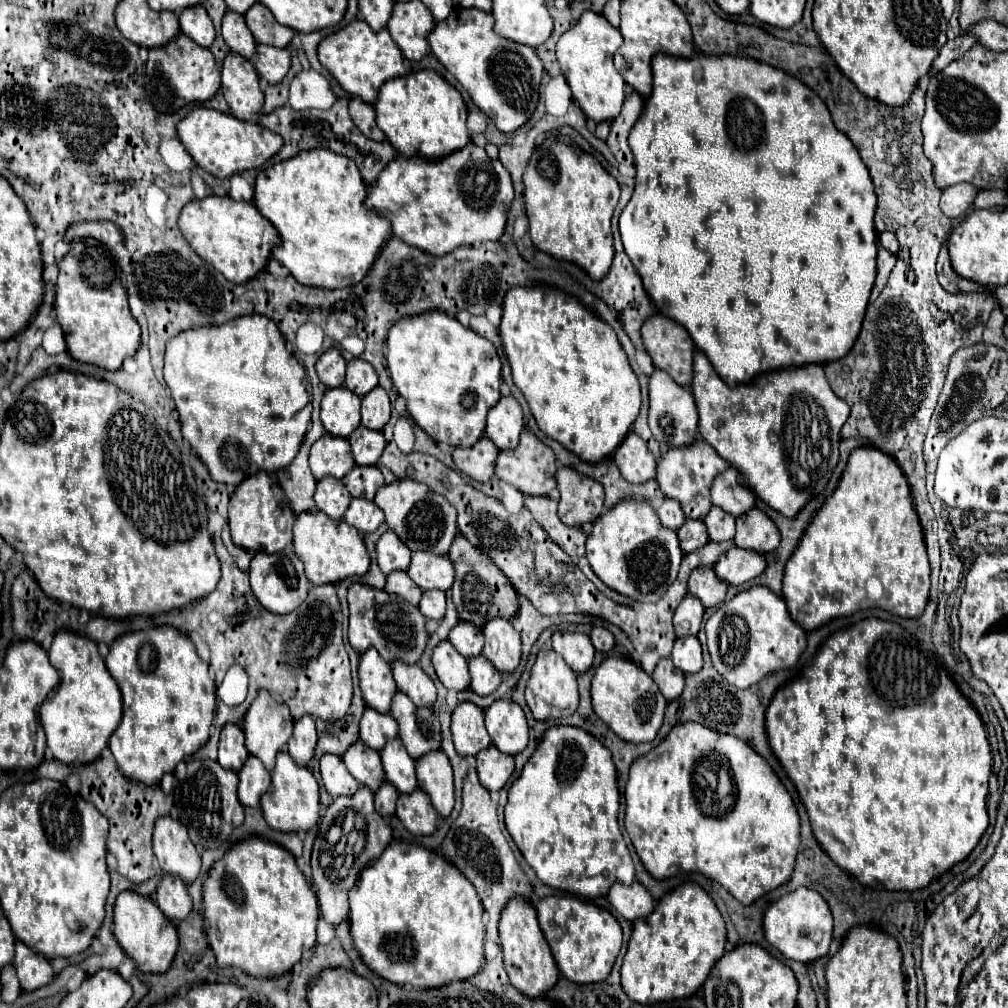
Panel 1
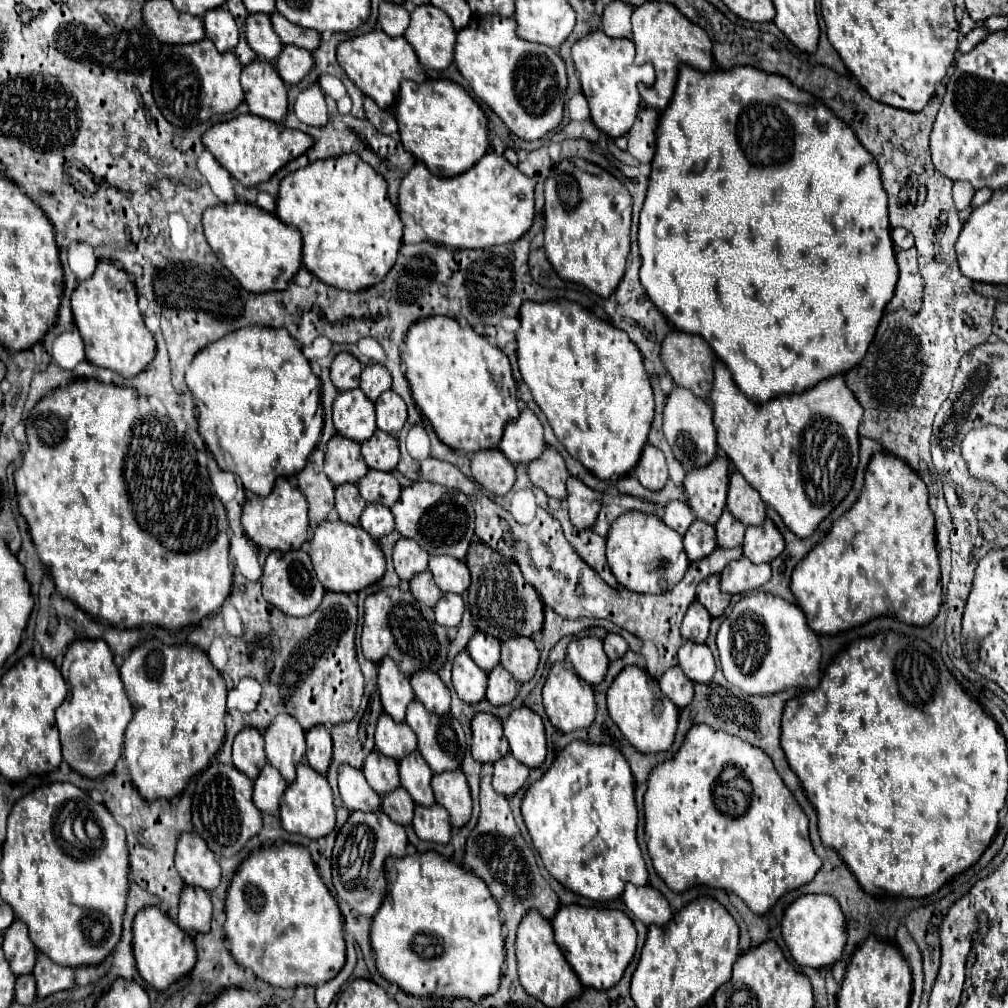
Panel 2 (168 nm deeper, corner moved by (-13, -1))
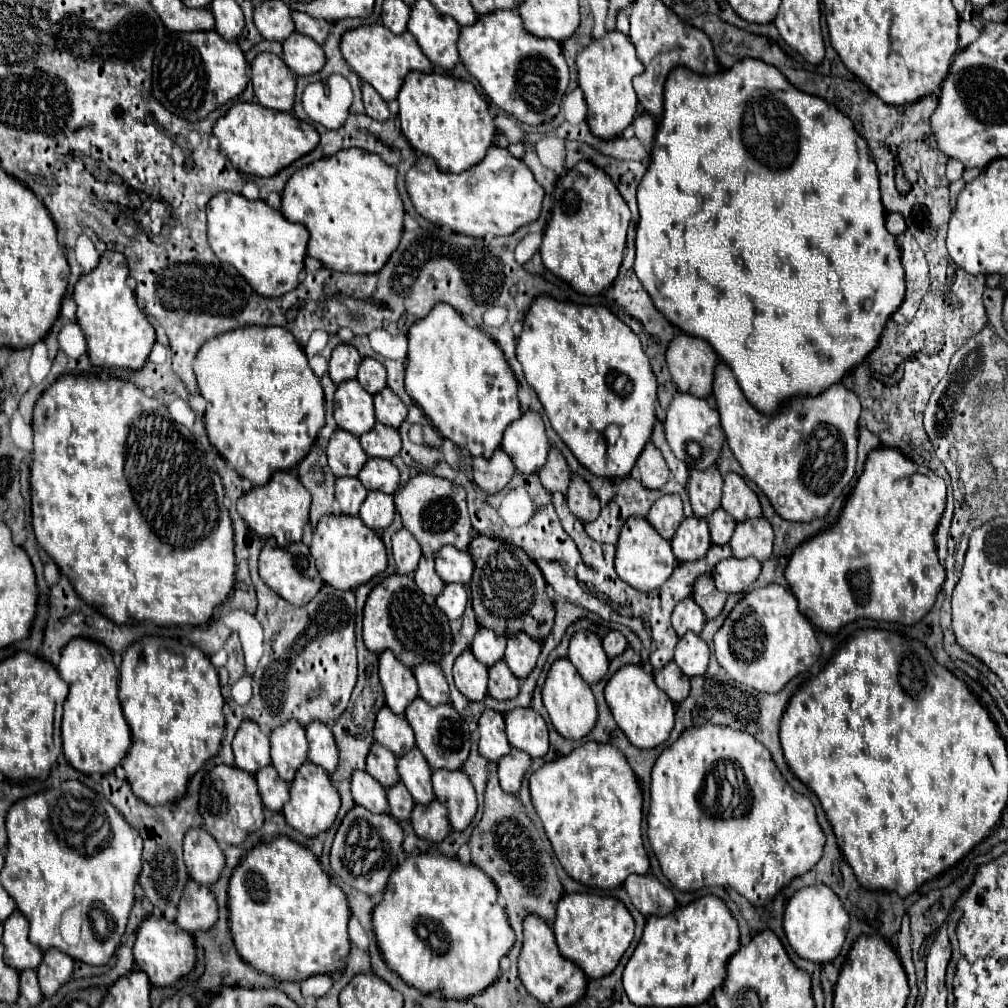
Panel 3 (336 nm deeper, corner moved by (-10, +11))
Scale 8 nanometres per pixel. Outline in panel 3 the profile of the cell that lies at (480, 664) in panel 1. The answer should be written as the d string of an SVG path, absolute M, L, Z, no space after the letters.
M504 660L496 662L488 668L490 682L488 682L488 694L496 700L508 700L518 694L518 678L510 672Z

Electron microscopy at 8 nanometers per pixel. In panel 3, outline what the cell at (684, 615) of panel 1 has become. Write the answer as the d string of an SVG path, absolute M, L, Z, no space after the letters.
M692 596L680 600L672 612L672 628L678 636L692 630L694 634L702 632L702 626L706 622L706 616L702 614L702 608L694 602Z

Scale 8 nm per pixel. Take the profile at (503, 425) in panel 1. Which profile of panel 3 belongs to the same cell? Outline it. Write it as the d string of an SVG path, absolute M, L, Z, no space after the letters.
M524 410L522 416L504 430L502 448L512 458L516 470L524 474L538 472L546 462L550 448L540 414L534 410Z

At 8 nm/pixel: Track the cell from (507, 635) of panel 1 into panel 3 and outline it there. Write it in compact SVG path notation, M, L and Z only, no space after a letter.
M510 634L508 636L504 660L506 660L508 668L518 678L526 678L532 672L538 654L540 654L540 642L538 640L530 638L526 634Z

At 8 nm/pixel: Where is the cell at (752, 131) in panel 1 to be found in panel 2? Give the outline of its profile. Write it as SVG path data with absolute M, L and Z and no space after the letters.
M681 66L675 94L669 108L661 114L657 128L657 152L649 176L649 192L639 220L639 250L643 260L639 278L657 310L671 320L677 330L701 336L729 366L737 386L755 404L765 404L781 394L805 392L823 378L845 374L849 368L859 364L877 332L887 302L895 294L899 278L887 220L887 194L883 190L875 158L863 150L853 130L811 94L795 88L779 74L767 74L749 66L709 74Z

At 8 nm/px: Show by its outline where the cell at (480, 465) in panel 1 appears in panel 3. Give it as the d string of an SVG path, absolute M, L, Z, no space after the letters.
M498 448L490 460L482 456L472 458L472 472L476 486L480 486L486 494L496 494L506 488L506 484L516 474L516 468L510 456L502 448Z

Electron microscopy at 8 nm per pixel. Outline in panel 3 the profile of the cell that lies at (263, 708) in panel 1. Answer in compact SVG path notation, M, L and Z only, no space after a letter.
M294 720L276 726L270 734L270 746L272 746L274 768L286 782L292 782L296 770L308 758L308 742L304 726Z

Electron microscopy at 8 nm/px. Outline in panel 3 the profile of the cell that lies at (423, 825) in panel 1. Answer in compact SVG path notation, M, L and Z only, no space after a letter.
M434 800L426 806L416 804L412 810L412 818L410 818L414 832L420 838L432 840L432 842L440 842L446 838L446 834L450 832L450 822L448 822L448 810L442 802Z

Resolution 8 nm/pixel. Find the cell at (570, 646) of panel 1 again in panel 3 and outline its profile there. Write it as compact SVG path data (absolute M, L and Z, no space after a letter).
M578 630L570 638L568 658L588 684L594 684L606 676L608 656L602 650L602 640L598 638L598 634L590 630Z

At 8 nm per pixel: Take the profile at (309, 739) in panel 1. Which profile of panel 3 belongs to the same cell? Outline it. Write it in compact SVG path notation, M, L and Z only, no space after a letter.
M312 722L310 726L306 726L306 738L310 744L308 760L332 774L338 764L338 750L334 746L334 736L330 728L322 722Z

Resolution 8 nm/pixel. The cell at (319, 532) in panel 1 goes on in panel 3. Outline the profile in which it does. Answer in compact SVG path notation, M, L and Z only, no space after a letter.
M326 514L326 518L320 518L310 544L310 554L316 560L320 578L338 590L354 590L376 574L384 572L388 566L382 540L374 530L366 528L358 516Z

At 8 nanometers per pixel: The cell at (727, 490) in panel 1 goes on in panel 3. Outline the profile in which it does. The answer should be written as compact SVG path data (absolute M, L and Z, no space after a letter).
M728 472L724 478L722 508L732 514L736 522L762 516L762 506L756 492L736 472Z

